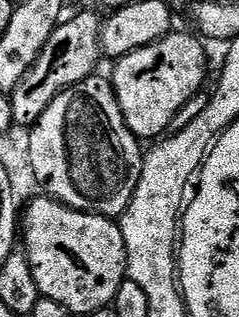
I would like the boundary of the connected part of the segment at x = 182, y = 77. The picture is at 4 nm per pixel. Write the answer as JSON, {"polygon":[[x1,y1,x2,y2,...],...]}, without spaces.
{"polygon":[[172,31,157,43,134,49,114,62,117,103,134,137,147,143,162,138,170,130,173,115,177,115,204,88,207,53,203,50,204,42,195,37]]}

